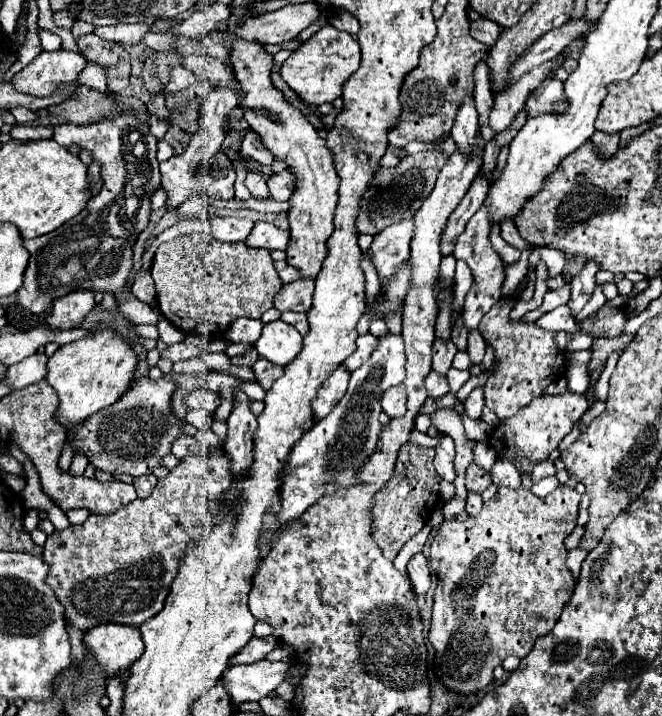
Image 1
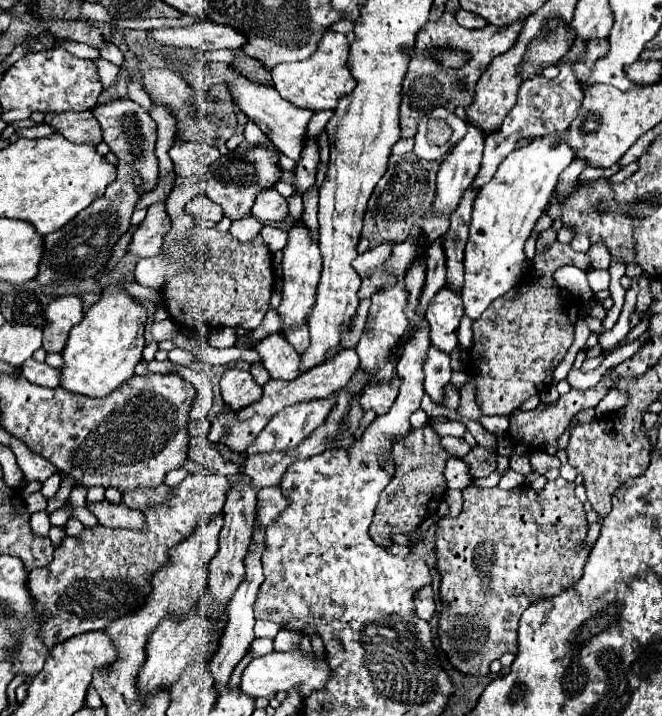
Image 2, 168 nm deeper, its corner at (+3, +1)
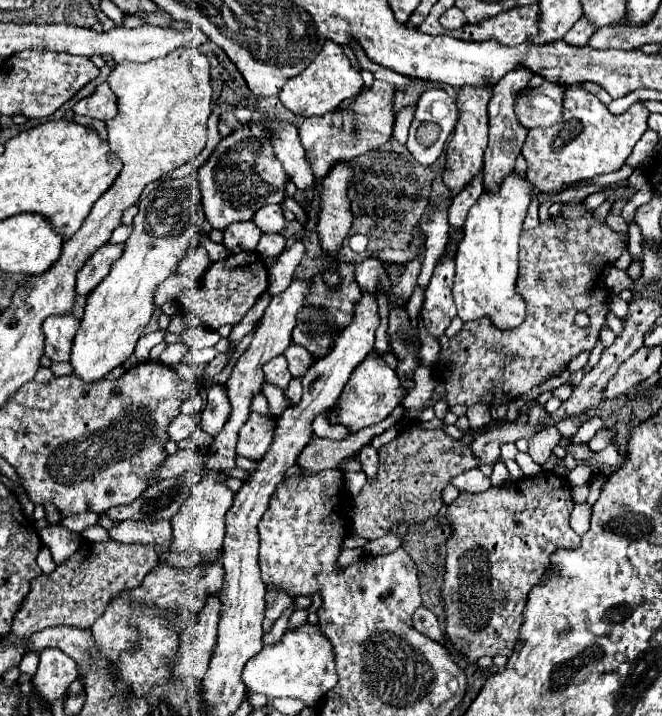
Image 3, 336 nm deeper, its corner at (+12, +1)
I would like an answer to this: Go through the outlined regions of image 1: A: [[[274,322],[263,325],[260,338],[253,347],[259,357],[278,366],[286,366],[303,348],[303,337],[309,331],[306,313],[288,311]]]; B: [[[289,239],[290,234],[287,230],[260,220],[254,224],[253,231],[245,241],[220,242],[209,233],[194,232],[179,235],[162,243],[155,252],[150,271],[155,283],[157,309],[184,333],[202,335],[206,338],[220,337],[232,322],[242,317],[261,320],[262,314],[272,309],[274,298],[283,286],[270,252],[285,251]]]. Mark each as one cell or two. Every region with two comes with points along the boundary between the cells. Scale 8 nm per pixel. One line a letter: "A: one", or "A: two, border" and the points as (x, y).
A: two, border (279, 319), (291, 324), (302, 338)
B: two, border (244, 241), (250, 246), (262, 247), (271, 251)

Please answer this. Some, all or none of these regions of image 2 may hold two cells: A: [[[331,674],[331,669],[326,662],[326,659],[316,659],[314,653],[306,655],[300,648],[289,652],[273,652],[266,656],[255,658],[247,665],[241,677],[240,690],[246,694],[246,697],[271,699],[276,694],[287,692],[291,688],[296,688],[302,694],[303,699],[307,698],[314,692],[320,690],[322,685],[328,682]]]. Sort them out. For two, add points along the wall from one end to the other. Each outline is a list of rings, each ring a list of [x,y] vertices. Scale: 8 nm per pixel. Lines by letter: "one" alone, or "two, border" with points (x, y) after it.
A: one

